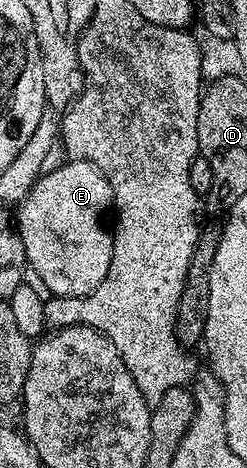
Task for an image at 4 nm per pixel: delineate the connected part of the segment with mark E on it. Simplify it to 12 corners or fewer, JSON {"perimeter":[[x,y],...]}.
{"perimeter":[[71,159],[19,202],[18,232],[51,296],[106,279],[106,175]]}

